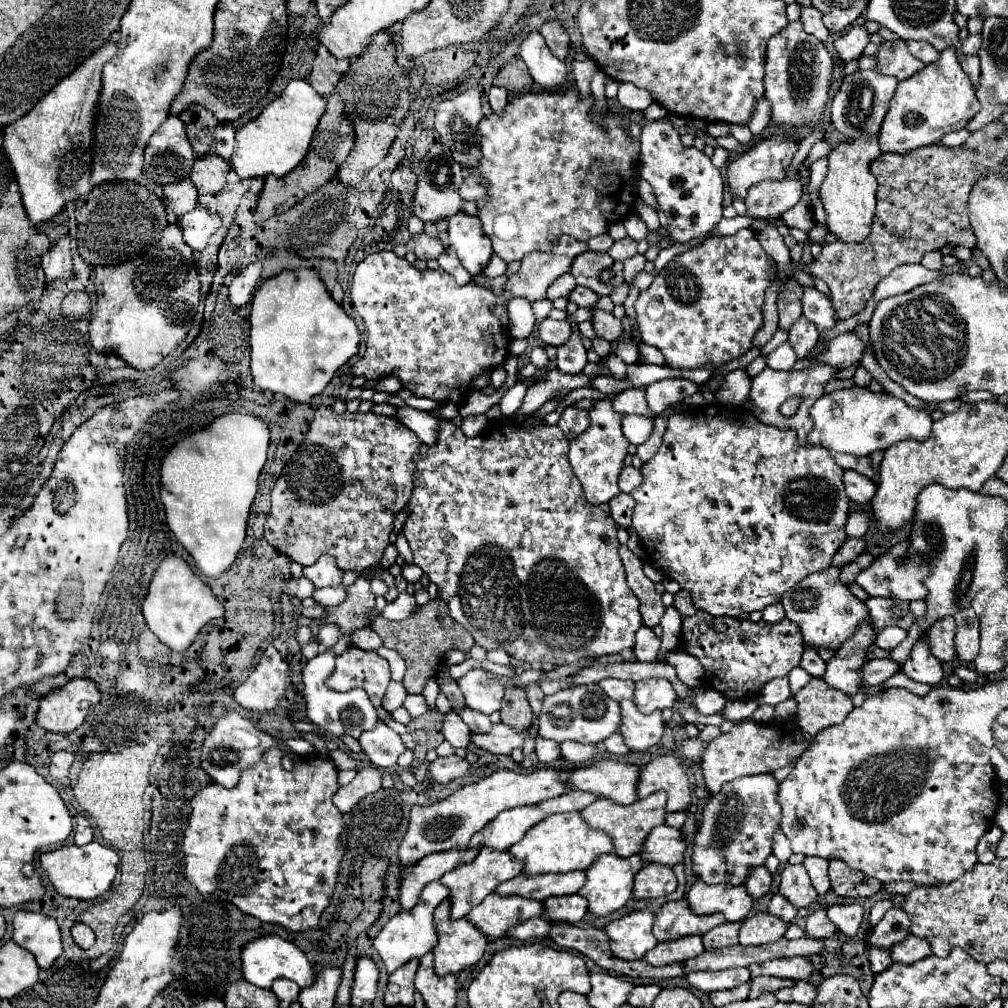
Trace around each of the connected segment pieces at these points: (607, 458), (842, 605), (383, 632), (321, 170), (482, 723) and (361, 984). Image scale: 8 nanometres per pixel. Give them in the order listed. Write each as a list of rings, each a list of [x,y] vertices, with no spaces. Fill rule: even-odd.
[[[599,399],[589,409],[591,425],[579,437],[575,437],[571,441],[569,463],[573,467],[573,473],[577,475],[577,479],[583,485],[587,501],[593,505],[609,503],[613,497],[617,497],[621,493],[617,487],[617,479],[623,469],[623,459],[625,459],[627,447],[629,447],[629,441],[623,437],[623,431],[621,431],[621,419],[623,419],[623,415],[613,409],[609,399]]]
[[[829,567],[825,571],[809,575],[801,583],[797,583],[791,591],[787,591],[781,597],[781,603],[785,607],[785,617],[801,627],[803,641],[815,649],[831,647],[837,651],[855,633],[857,625],[863,619],[869,621],[865,603],[853,597],[847,585],[839,581],[839,567]]]
[[[441,599],[429,601],[427,605],[419,607],[405,621],[389,621],[383,615],[377,615],[371,623],[371,629],[383,639],[385,647],[395,649],[405,659],[407,671],[403,677],[403,685],[409,693],[423,691],[427,679],[435,677],[435,673],[439,671],[441,657],[449,649],[461,649],[463,653],[467,653],[473,645],[471,633],[467,629],[463,629],[459,623],[455,623],[455,619],[451,619],[451,615],[447,615],[447,605]]]
[[[333,93],[327,97],[327,109],[325,109],[323,117],[319,119],[319,125],[315,129],[315,135],[311,139],[309,153],[305,155],[305,159],[295,167],[295,171],[289,171],[283,177],[275,177],[275,175],[265,177],[265,185],[263,185],[263,191],[259,195],[259,203],[255,209],[255,221],[263,223],[265,219],[269,219],[273,215],[289,211],[293,203],[299,203],[299,199],[317,191],[323,183],[333,179],[339,165],[347,159],[353,143],[355,143],[353,125],[349,121],[349,117],[345,115],[345,103],[337,93]]]
[[[469,707],[453,709],[453,711],[461,717],[461,721],[463,721],[465,725],[469,725],[469,729],[471,729],[473,733],[491,731],[491,721],[489,721],[489,717],[487,717],[487,715],[479,713],[479,711],[473,711],[473,709],[469,709]]]
[[[361,957],[355,969],[351,1003],[355,1007],[361,1007],[363,1003],[373,1001],[377,995],[377,981],[379,981],[379,967],[371,957]]]

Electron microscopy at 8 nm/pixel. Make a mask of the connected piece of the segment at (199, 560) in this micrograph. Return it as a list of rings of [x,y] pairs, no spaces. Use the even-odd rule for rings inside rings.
[[[223,413],[211,425],[177,441],[163,457],[159,495],[167,525],[205,577],[225,573],[241,551],[267,449],[269,429],[263,419],[243,413]]]

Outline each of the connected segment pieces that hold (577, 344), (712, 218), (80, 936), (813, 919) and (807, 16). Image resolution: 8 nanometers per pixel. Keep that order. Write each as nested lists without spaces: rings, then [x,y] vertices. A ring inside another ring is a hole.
[[[573,325],[573,335],[567,343],[557,347],[557,367],[563,373],[571,373],[577,375],[583,371],[583,367],[587,365],[587,351],[579,339],[579,329],[577,325]]]
[[[649,121],[641,131],[641,171],[639,175],[653,187],[663,213],[669,213],[669,237],[675,243],[689,243],[695,237],[707,235],[719,221],[723,209],[725,183],[721,171],[697,147],[685,147],[679,131],[669,121]]]
[[[75,923],[71,927],[71,937],[73,941],[83,947],[83,949],[89,949],[93,943],[95,943],[95,933],[91,931],[91,927],[87,927],[85,923]]]
[[[817,909],[807,917],[807,927],[805,933],[813,939],[827,939],[837,931],[837,927],[827,919],[825,909]]]
[[[801,7],[799,21],[803,23],[803,31],[815,35],[819,41],[825,41],[829,37],[829,31],[823,27],[823,15],[819,15],[815,7]]]

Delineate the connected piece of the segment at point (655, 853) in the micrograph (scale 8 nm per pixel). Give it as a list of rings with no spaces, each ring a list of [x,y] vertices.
[[[659,825],[655,827],[641,851],[641,857],[649,863],[661,863],[661,865],[677,865],[683,861],[683,853],[687,849],[687,843],[683,839],[683,831],[669,827],[669,825]]]

